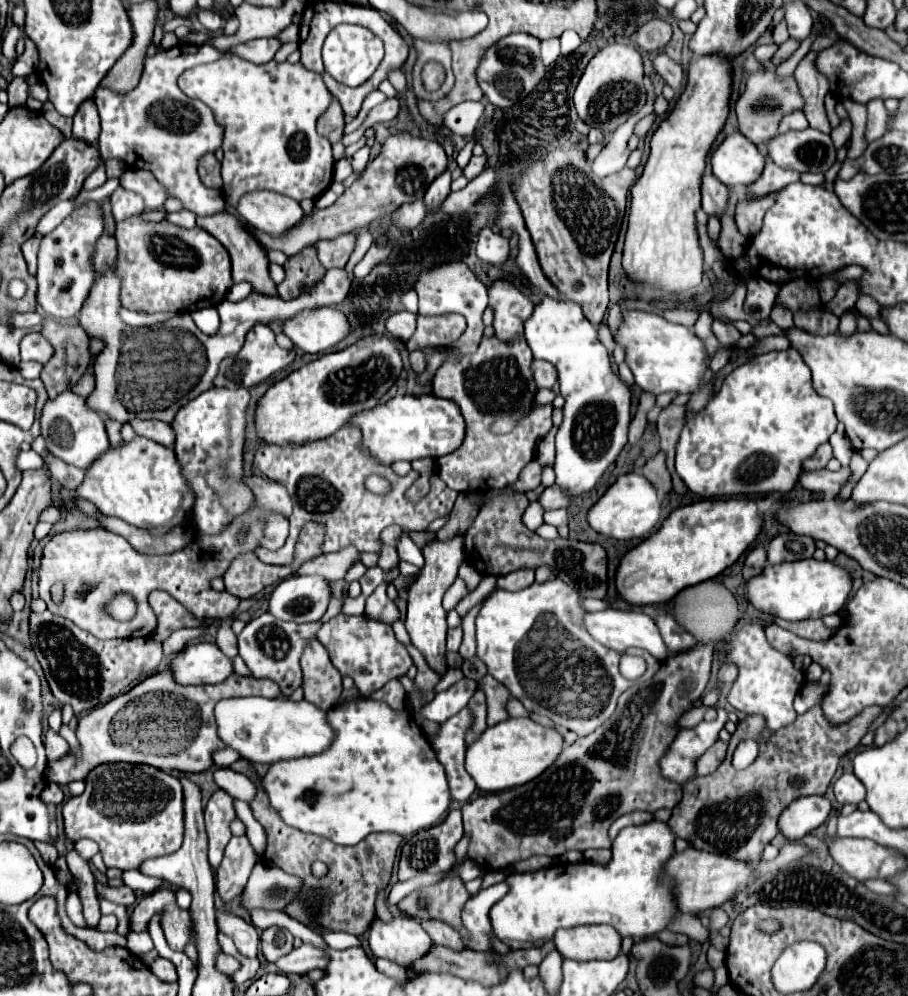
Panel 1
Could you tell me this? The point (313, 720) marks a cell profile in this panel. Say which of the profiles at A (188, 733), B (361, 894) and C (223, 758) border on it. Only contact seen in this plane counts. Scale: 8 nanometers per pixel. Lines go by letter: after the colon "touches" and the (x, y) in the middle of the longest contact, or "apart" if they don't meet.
A: touches (232, 698)
B: touches (248, 760)
C: touches (235, 750)

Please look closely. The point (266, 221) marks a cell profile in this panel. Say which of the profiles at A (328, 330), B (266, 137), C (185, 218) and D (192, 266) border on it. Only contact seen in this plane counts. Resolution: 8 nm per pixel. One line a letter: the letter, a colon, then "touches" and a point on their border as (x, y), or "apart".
A: apart
B: touches (267, 191)
C: apart
D: apart

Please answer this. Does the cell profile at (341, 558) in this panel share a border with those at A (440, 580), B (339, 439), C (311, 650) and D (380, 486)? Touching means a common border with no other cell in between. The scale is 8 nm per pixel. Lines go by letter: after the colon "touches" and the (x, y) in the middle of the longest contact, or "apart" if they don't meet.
A: apart
B: touches (343, 548)
C: apart
D: apart

